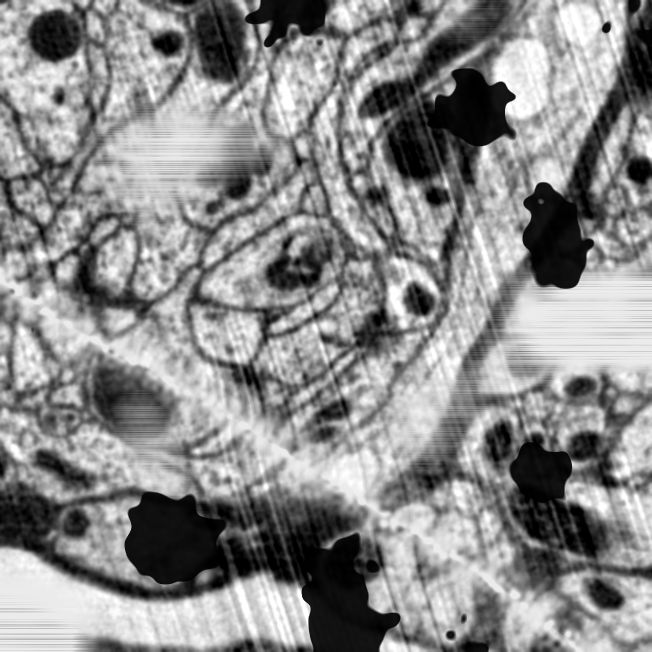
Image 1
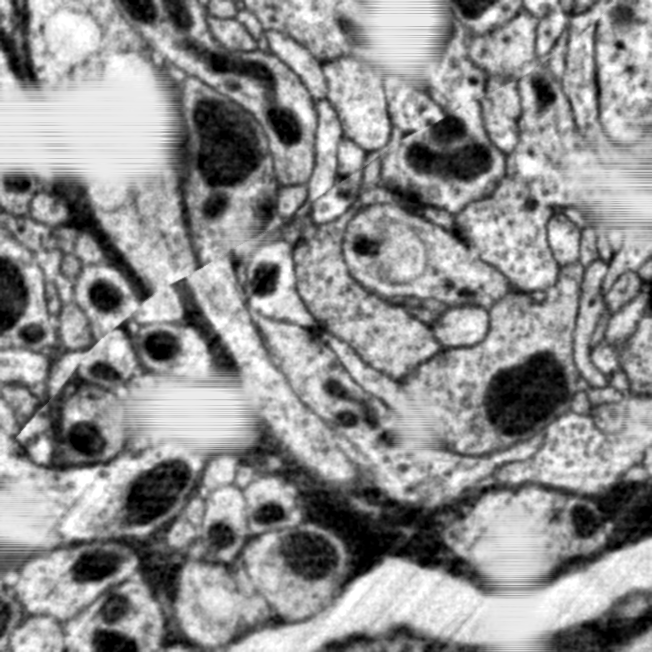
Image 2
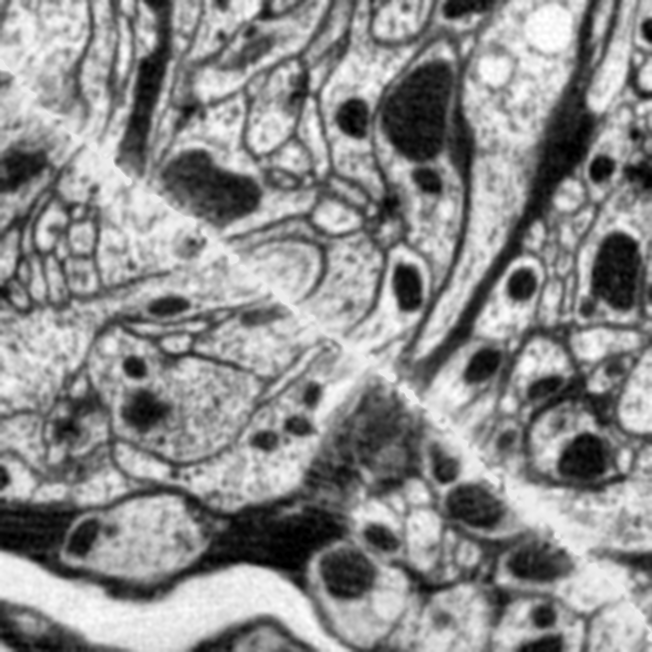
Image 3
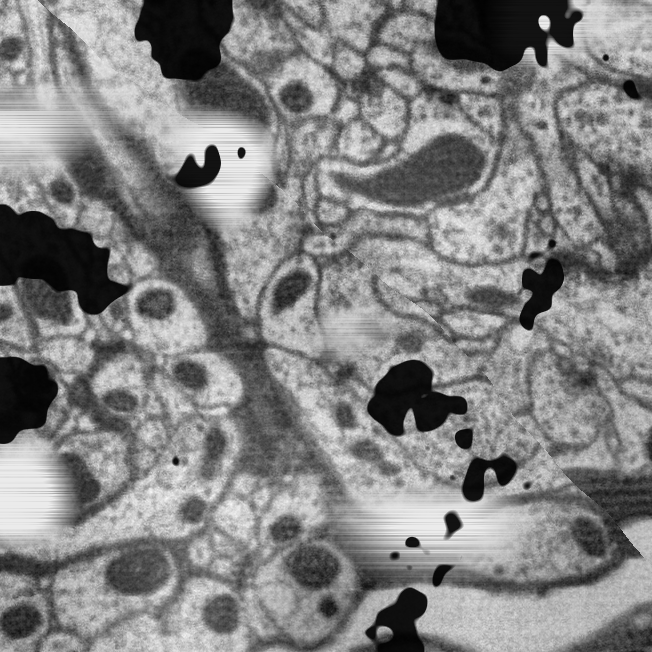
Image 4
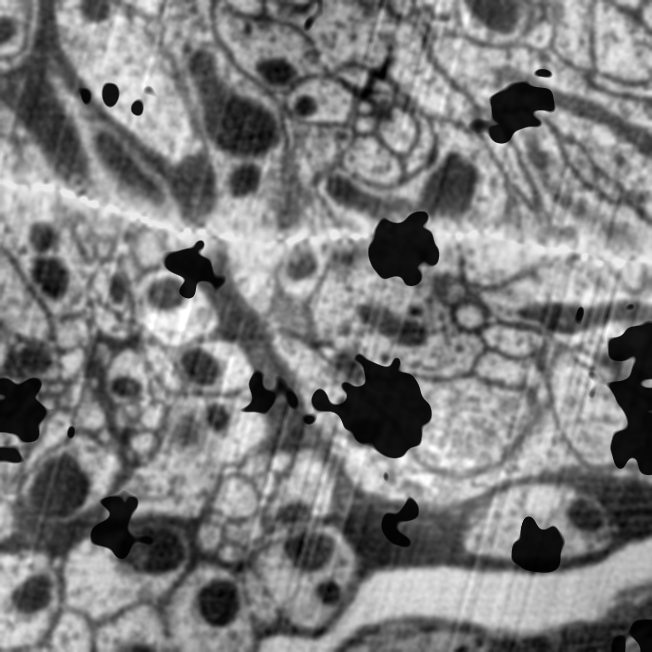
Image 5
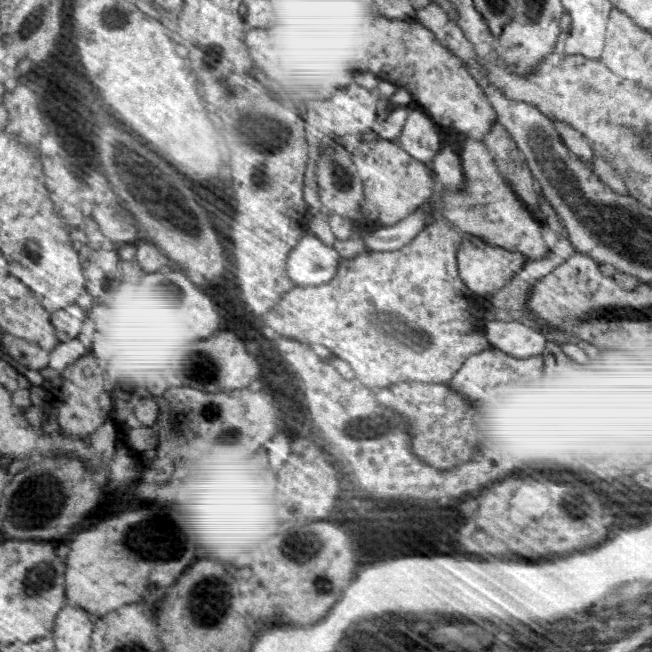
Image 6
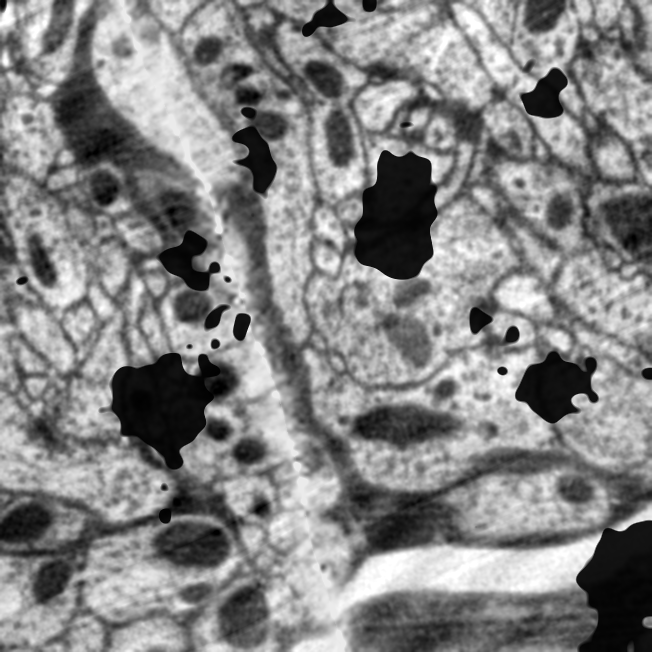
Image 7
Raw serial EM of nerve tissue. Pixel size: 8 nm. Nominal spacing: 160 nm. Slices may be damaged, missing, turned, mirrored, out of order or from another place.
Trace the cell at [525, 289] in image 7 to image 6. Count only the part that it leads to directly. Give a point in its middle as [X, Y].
[616, 230]

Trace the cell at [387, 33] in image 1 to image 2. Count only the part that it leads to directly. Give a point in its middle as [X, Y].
[300, 58]

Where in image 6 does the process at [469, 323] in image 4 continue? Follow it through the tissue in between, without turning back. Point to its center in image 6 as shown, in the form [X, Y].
[520, 340]

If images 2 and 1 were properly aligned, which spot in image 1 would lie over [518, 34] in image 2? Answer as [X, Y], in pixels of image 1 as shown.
[129, 29]

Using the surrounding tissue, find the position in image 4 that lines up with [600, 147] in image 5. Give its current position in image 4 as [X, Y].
[597, 135]

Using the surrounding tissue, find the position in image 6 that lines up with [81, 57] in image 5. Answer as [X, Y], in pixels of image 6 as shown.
[92, 58]

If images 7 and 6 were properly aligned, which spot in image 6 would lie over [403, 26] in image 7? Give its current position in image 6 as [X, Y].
[386, 30]

